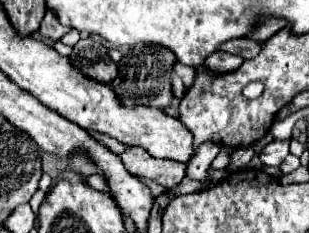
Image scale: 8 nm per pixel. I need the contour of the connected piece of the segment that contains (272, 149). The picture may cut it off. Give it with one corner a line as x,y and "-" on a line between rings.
274,140
270,144
264,146
264,150
258,154
260,162
266,164
266,166
280,166
282,160
288,156
288,140
286,142
280,142
280,140

